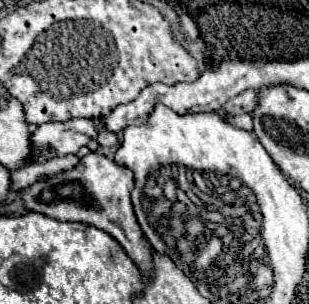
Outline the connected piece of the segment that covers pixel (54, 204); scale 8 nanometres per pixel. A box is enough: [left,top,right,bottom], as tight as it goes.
[22,151,154,277]

